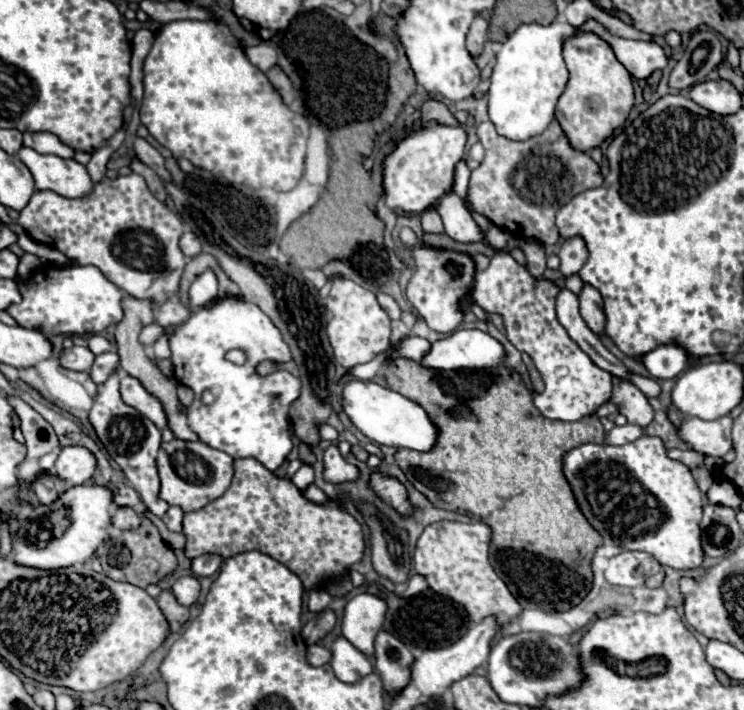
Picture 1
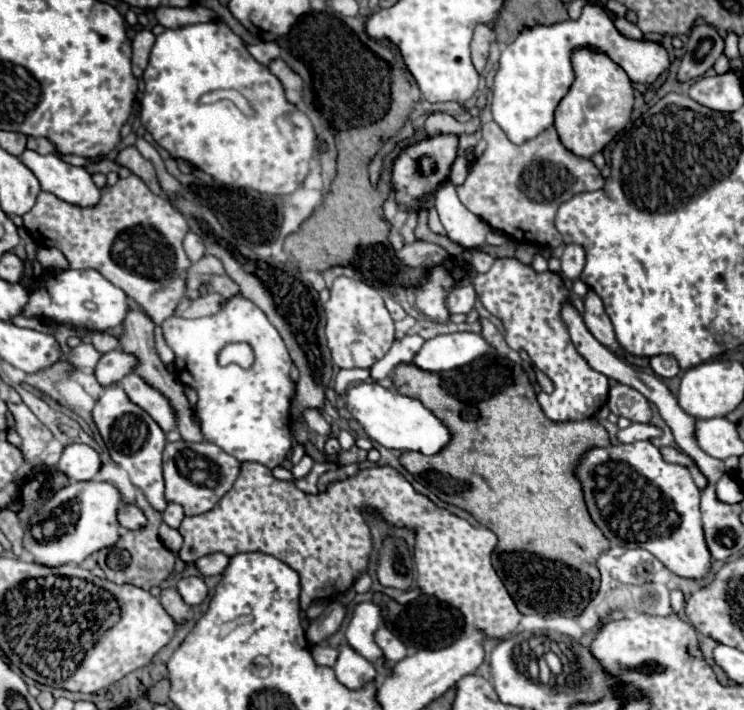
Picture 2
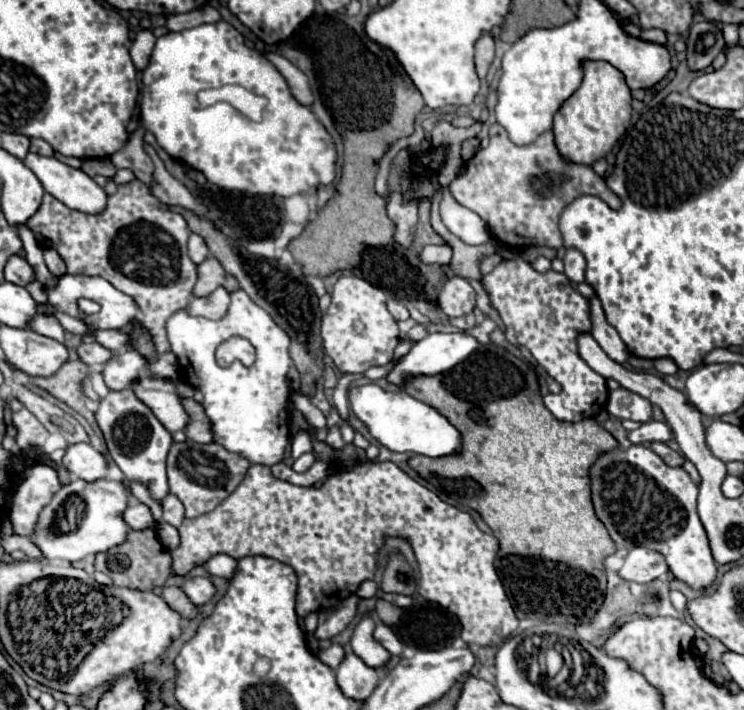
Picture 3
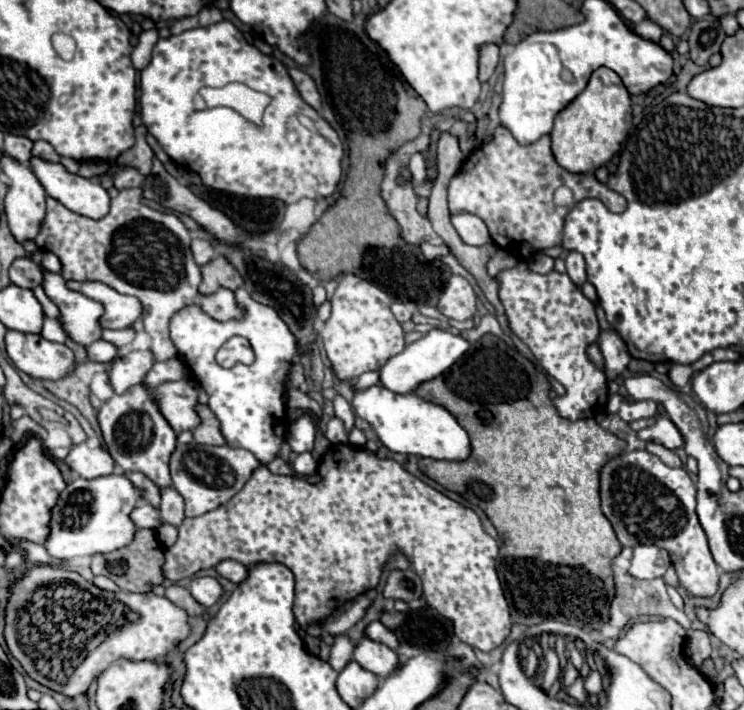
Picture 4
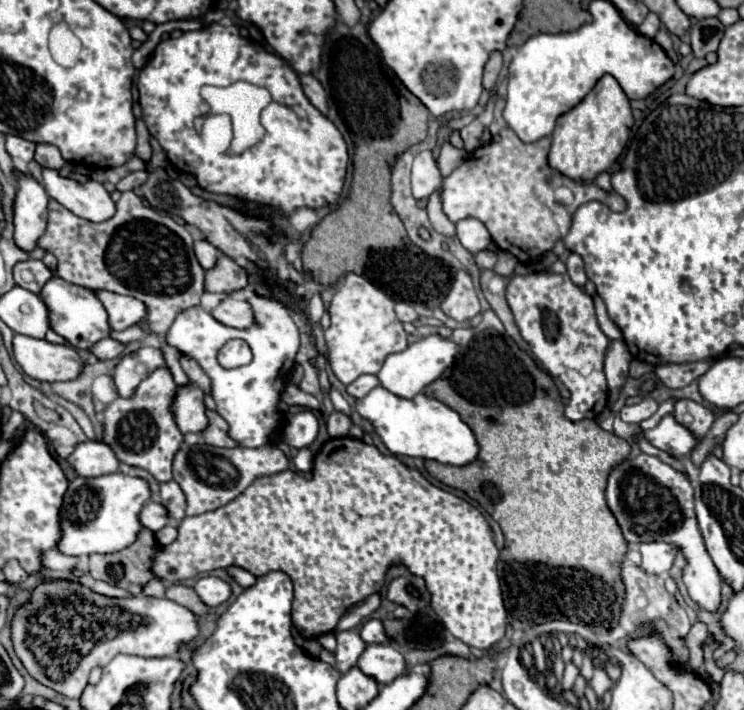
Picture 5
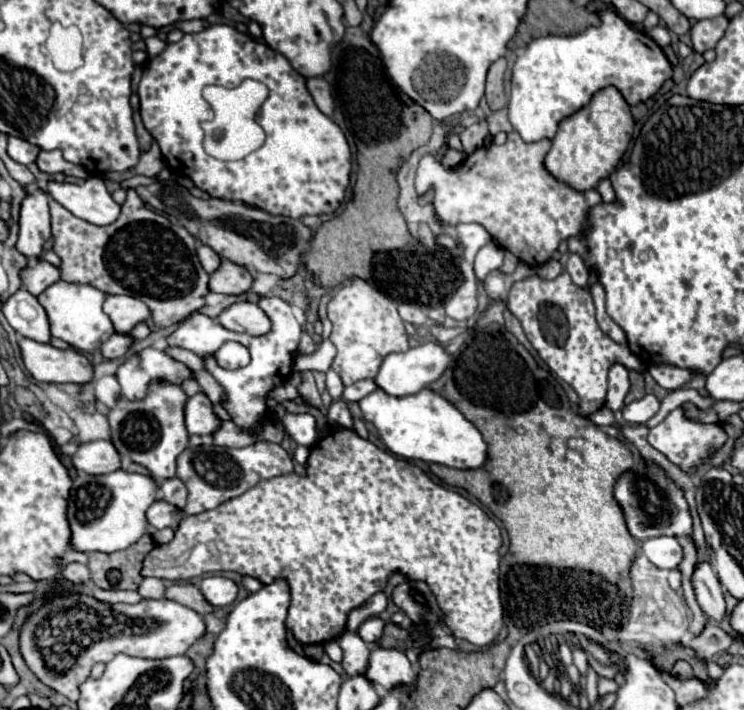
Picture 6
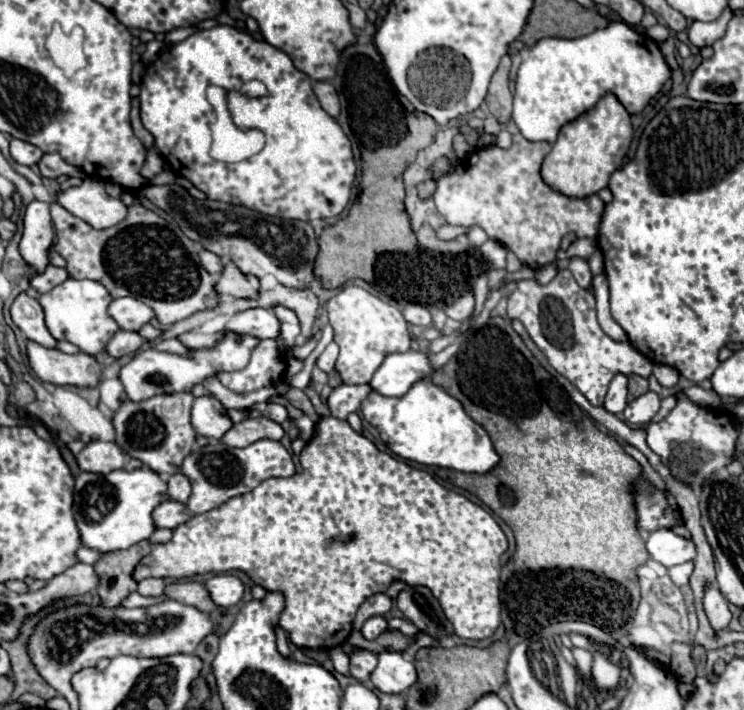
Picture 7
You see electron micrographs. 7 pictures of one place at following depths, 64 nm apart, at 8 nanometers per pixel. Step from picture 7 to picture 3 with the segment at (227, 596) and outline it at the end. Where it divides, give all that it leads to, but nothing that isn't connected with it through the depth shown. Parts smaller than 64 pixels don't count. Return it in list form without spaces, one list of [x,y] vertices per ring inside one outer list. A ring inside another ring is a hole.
[[[186,578],[182,590],[188,596],[188,600],[196,606],[206,604],[214,596],[214,584],[208,578]]]

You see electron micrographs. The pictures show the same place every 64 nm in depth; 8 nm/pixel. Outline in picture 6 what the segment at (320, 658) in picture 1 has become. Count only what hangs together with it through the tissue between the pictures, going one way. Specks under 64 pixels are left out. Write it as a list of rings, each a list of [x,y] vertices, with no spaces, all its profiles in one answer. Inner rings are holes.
[[[344,632],[340,634],[340,638],[336,638],[344,658],[342,658],[342,668],[348,676],[356,676],[356,674],[364,674],[368,668],[368,654],[370,648],[364,640],[360,640],[360,636],[356,632]]]

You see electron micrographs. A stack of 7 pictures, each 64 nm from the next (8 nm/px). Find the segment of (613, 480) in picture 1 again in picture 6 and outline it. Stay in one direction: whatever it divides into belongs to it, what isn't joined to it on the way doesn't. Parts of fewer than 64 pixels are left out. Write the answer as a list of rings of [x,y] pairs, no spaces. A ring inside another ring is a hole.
[[[644,460],[644,466],[626,470],[614,484],[616,504],[622,508],[628,532],[634,540],[654,536],[688,536],[692,538],[692,514],[684,498],[684,490],[678,488],[660,466],[652,466]],[[710,562],[696,564],[690,580],[692,580],[696,602],[700,604],[704,614],[714,620],[726,618],[726,604],[724,604],[722,586],[720,586],[720,580],[718,580],[712,564]]]

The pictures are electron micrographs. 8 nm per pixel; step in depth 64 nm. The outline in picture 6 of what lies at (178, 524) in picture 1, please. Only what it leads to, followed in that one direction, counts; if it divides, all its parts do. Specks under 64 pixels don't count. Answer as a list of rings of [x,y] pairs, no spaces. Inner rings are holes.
[[[168,478],[168,480],[162,480],[162,482],[160,482],[160,492],[162,492],[162,498],[164,498],[168,504],[176,506],[180,512],[184,510],[188,492],[186,492],[184,484],[182,484],[178,478]]]

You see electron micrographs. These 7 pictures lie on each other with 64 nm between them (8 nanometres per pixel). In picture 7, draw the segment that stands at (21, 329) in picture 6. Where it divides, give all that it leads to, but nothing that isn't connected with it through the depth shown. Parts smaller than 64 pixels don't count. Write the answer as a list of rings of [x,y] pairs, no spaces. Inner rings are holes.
[[[24,292],[18,294],[10,306],[10,316],[12,316],[12,322],[22,330],[22,334],[28,340],[38,342],[46,348],[56,346],[56,340],[52,338],[52,334],[48,332],[48,328],[44,324],[44,310],[38,304],[38,300],[30,298]]]

